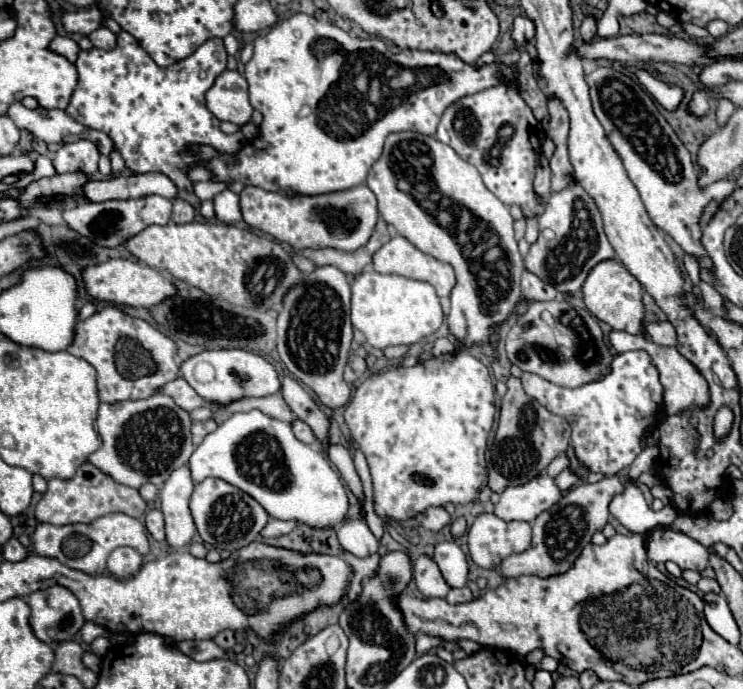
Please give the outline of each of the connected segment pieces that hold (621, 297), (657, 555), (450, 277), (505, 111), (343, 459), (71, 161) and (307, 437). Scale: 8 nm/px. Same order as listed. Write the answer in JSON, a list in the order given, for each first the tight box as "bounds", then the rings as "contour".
[{"bounds":[582,259,648,335],"contour":[[[618,259],[598,263],[594,271],[590,271],[584,287],[582,287],[582,297],[590,313],[598,319],[608,323],[616,331],[626,331],[630,335],[648,335],[646,333],[646,311],[642,303],[642,287],[640,283],[622,267]]]},{"bounds":[646,527,708,573],"contour":[[[658,527],[650,531],[646,547],[648,559],[654,563],[674,561],[682,569],[692,569],[698,573],[702,573],[708,567],[708,549],[684,533],[672,531],[670,527]]]},{"bounds":[374,235,456,297],"contour":[[[400,235],[380,247],[380,251],[374,255],[374,269],[378,273],[396,273],[426,281],[438,291],[438,297],[448,297],[456,285],[454,269],[448,263],[422,253]]]},{"bounds":[436,85,546,219],"contour":[[[496,85],[452,103],[440,119],[436,139],[472,163],[480,171],[484,185],[504,205],[518,205],[526,219],[542,215],[546,203],[534,191],[534,175],[544,141],[542,125],[514,85]]]},{"bounds":[328,445,364,501],"contour":[[[330,445],[330,447],[328,447],[328,459],[338,467],[340,477],[344,479],[344,483],[348,485],[348,489],[352,491],[352,495],[354,495],[358,501],[364,501],[362,481],[360,481],[356,469],[354,469],[350,451],[348,451],[346,447],[340,447],[340,445]]]},{"bounds":[54,141,100,175],"contour":[[[74,141],[58,149],[54,167],[58,173],[84,171],[88,175],[94,175],[98,173],[98,157],[100,157],[100,151],[92,141]]]},{"bounds":[292,419,316,445],"contour":[[[298,419],[298,423],[292,423],[292,429],[294,429],[294,435],[296,435],[302,443],[306,443],[306,445],[314,445],[314,443],[316,443],[316,437],[314,437],[312,429],[310,429],[306,423],[302,423],[300,419]]]}]

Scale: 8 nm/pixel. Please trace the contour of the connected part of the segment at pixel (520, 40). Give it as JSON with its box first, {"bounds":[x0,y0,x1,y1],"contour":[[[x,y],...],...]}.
{"bounds":[512,15,536,47],"contour":[[[518,15],[514,19],[514,31],[512,31],[512,37],[516,41],[518,47],[524,47],[536,33],[536,27],[534,27],[534,21],[526,15]]]}

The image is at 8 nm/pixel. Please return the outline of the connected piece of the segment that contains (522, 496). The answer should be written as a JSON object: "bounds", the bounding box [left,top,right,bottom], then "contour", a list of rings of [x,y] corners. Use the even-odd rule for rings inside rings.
{"bounds":[494,475,562,523],"contour":[[[538,475],[532,481],[508,487],[494,509],[494,513],[504,521],[528,521],[532,523],[542,511],[550,509],[554,503],[562,499],[562,491],[554,483],[550,475]]]}

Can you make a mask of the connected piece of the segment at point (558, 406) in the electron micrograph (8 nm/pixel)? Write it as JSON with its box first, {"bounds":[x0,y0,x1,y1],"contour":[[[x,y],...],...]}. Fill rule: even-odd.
{"bounds":[522,351,662,477],"contour":[[[646,351],[620,353],[614,357],[614,363],[618,363],[618,373],[610,373],[598,383],[588,383],[576,389],[558,387],[534,373],[522,375],[524,391],[572,425],[572,447],[576,457],[590,471],[600,471],[608,477],[616,475],[638,457],[642,451],[642,435],[658,423],[662,411],[662,385]]]}

